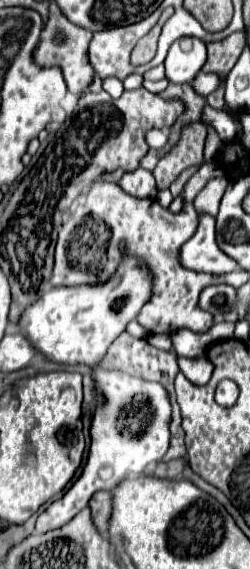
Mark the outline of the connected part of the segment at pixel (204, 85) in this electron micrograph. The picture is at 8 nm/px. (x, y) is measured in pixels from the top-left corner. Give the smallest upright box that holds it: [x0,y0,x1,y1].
[191,73,219,97]

